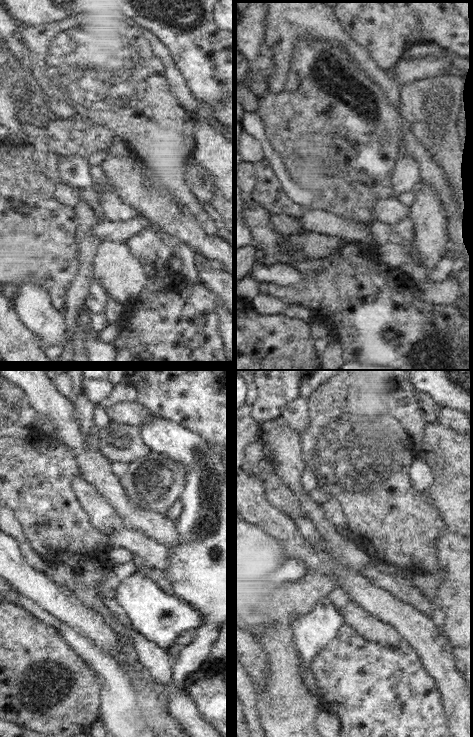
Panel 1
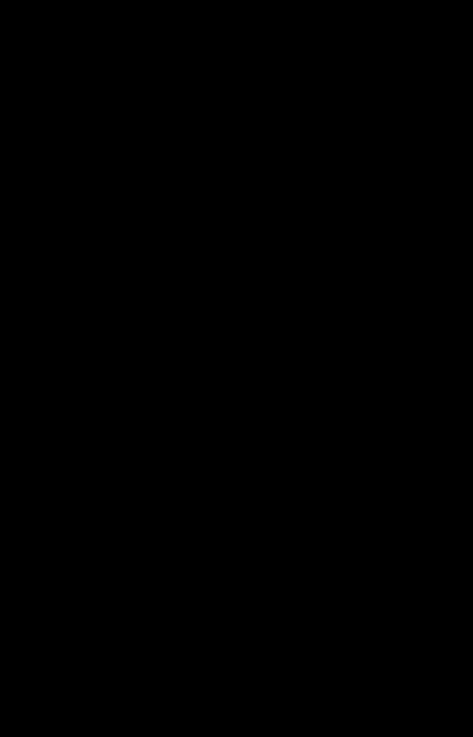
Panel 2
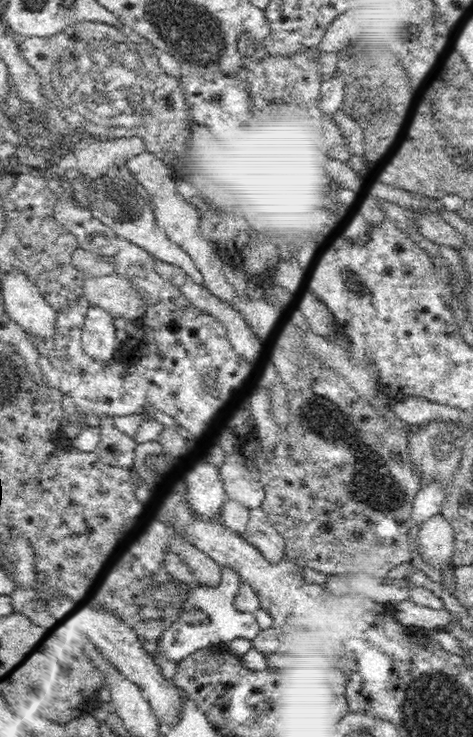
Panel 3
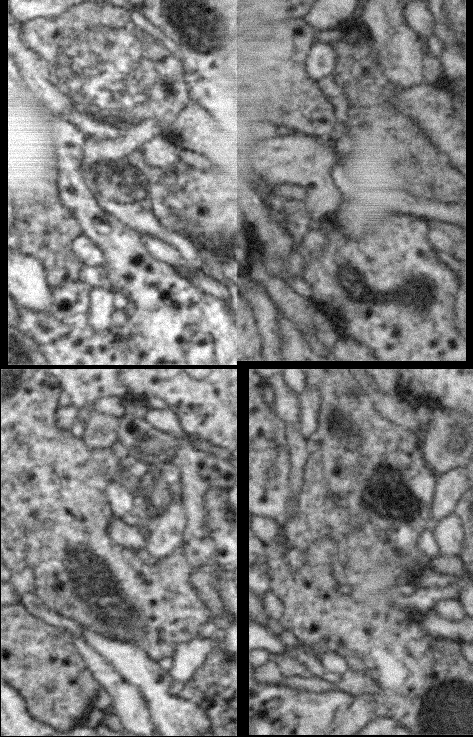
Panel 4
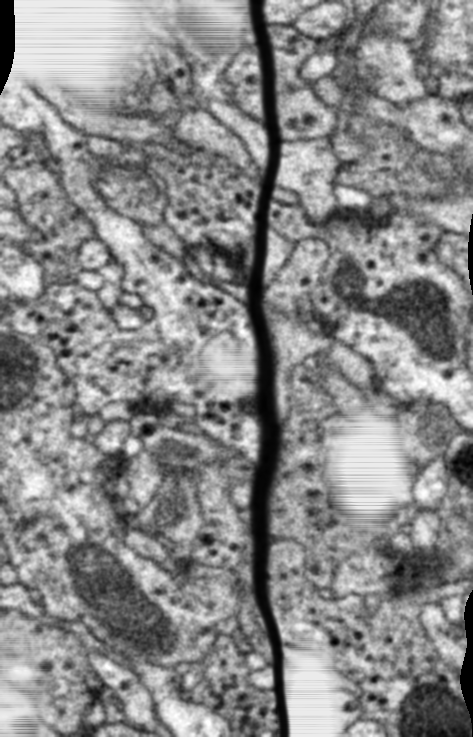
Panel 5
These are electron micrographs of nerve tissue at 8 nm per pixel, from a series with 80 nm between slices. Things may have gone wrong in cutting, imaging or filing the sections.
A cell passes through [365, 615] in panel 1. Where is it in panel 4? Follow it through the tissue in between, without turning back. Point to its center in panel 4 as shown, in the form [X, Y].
[352, 217]

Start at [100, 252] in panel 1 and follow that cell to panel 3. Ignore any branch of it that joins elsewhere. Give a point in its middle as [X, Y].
[117, 295]

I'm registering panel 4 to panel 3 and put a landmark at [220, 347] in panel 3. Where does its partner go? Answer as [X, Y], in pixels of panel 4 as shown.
[213, 324]

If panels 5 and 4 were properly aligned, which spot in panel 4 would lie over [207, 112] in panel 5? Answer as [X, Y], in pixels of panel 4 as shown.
[198, 108]

